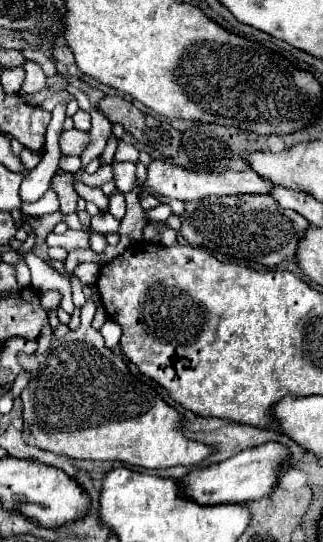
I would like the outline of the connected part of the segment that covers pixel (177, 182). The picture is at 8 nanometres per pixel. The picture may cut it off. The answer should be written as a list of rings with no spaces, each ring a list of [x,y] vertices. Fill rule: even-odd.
[[[152,161],[148,165],[148,177],[146,183],[142,185],[144,195],[164,195],[168,199],[180,199],[180,201],[200,201],[208,199],[212,195],[240,195],[240,193],[258,193],[258,195],[270,195],[272,193],[272,183],[256,175],[254,171],[240,171],[240,173],[222,173],[222,175],[212,175],[212,173],[194,173],[188,169],[182,169],[174,165],[172,161]]]

